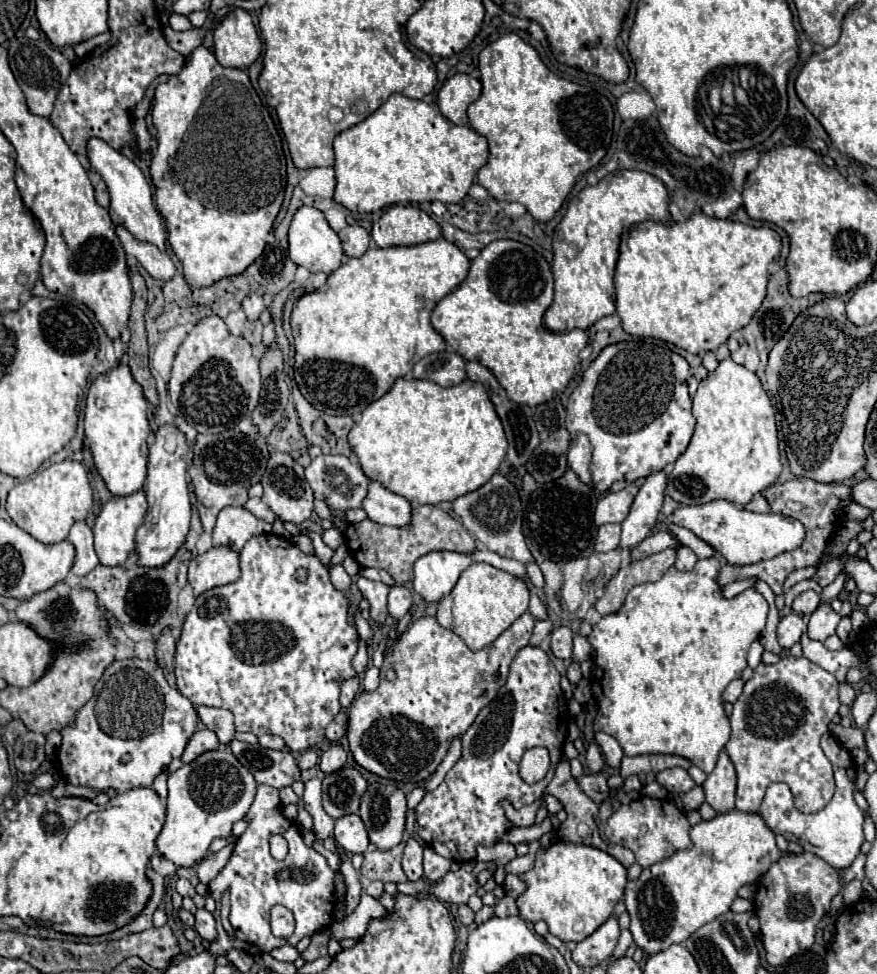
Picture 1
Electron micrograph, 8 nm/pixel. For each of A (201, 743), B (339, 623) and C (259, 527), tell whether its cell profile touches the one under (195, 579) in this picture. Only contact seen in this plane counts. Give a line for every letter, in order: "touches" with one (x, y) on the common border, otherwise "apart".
A: apart
B: touches (229, 582)
C: touches (227, 546)

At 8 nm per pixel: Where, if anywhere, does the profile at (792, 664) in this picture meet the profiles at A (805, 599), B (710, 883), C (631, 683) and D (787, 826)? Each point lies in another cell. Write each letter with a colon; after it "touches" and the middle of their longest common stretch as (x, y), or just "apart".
A: apart
B: touches (745, 812)
C: touches (729, 733)
D: touches (790, 787)

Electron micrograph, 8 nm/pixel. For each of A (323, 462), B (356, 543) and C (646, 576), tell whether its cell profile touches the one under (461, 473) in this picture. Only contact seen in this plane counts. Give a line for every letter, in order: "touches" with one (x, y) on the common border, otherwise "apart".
A: touches (362, 470)
B: touches (428, 504)
C: apart

